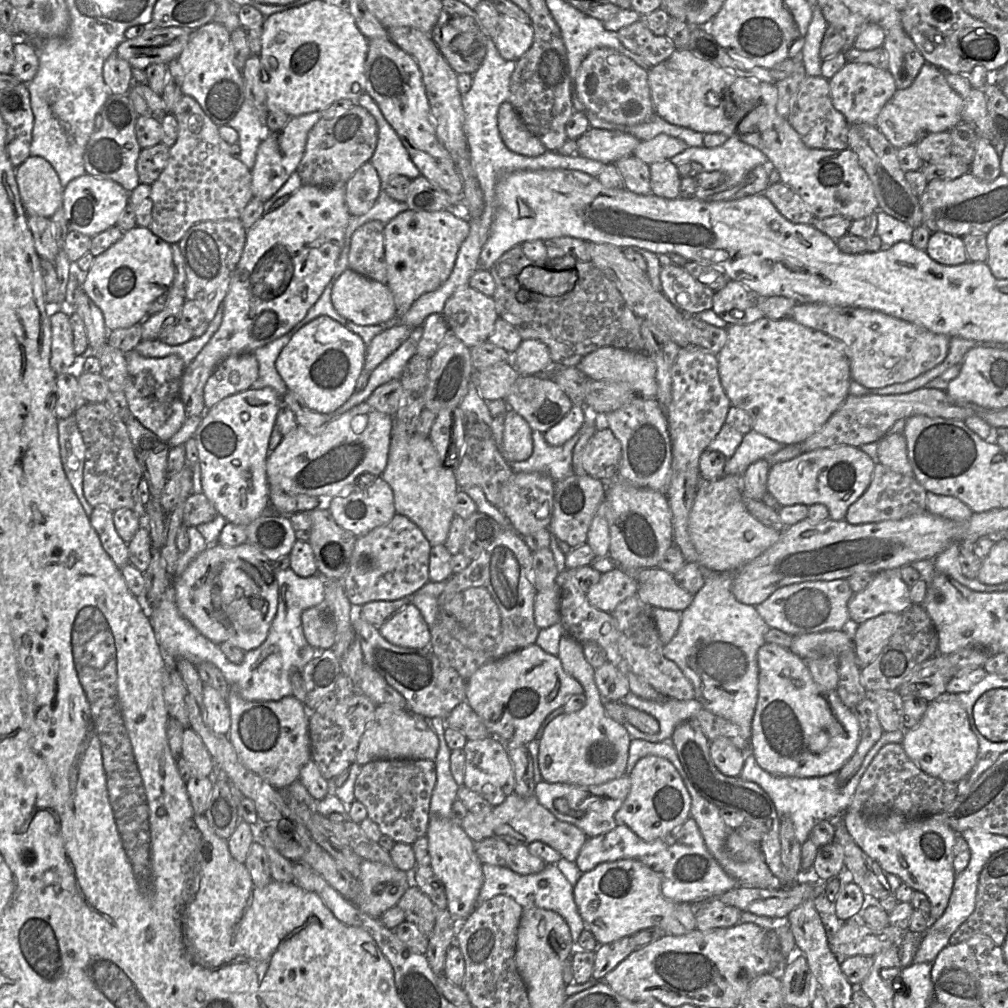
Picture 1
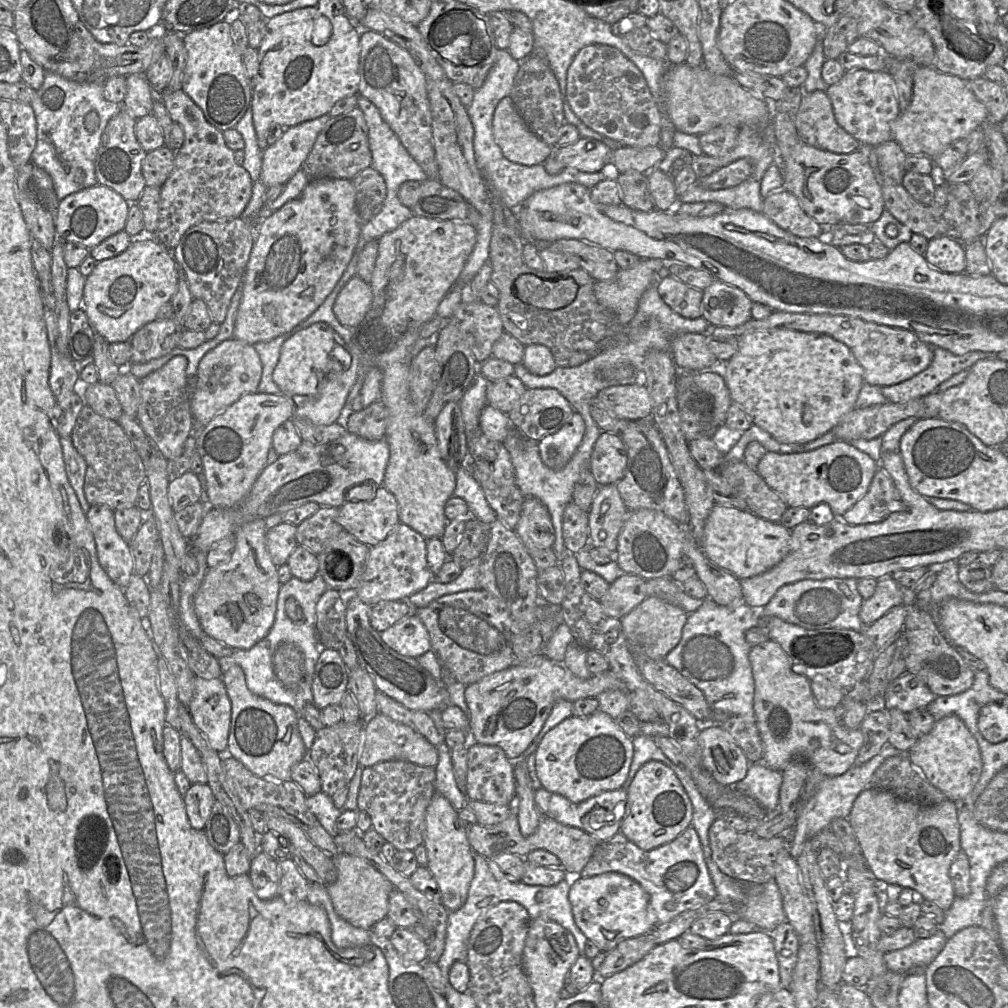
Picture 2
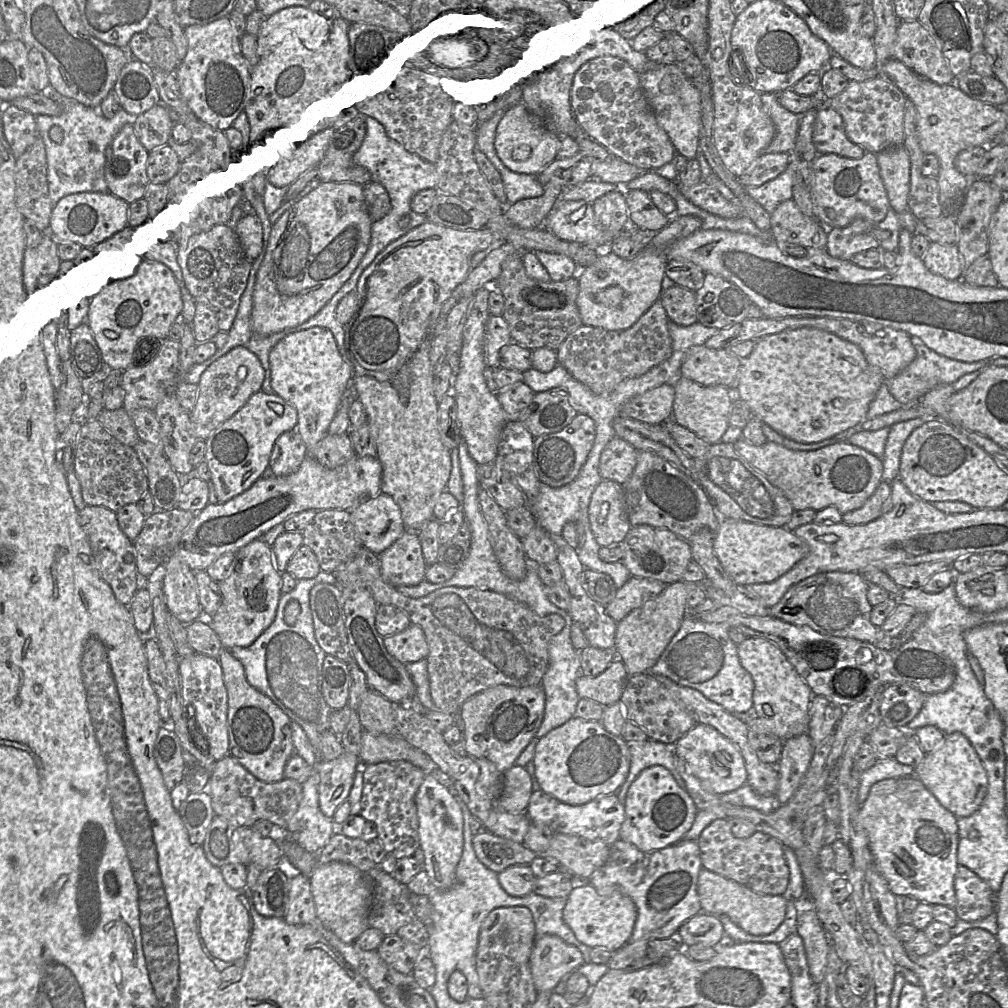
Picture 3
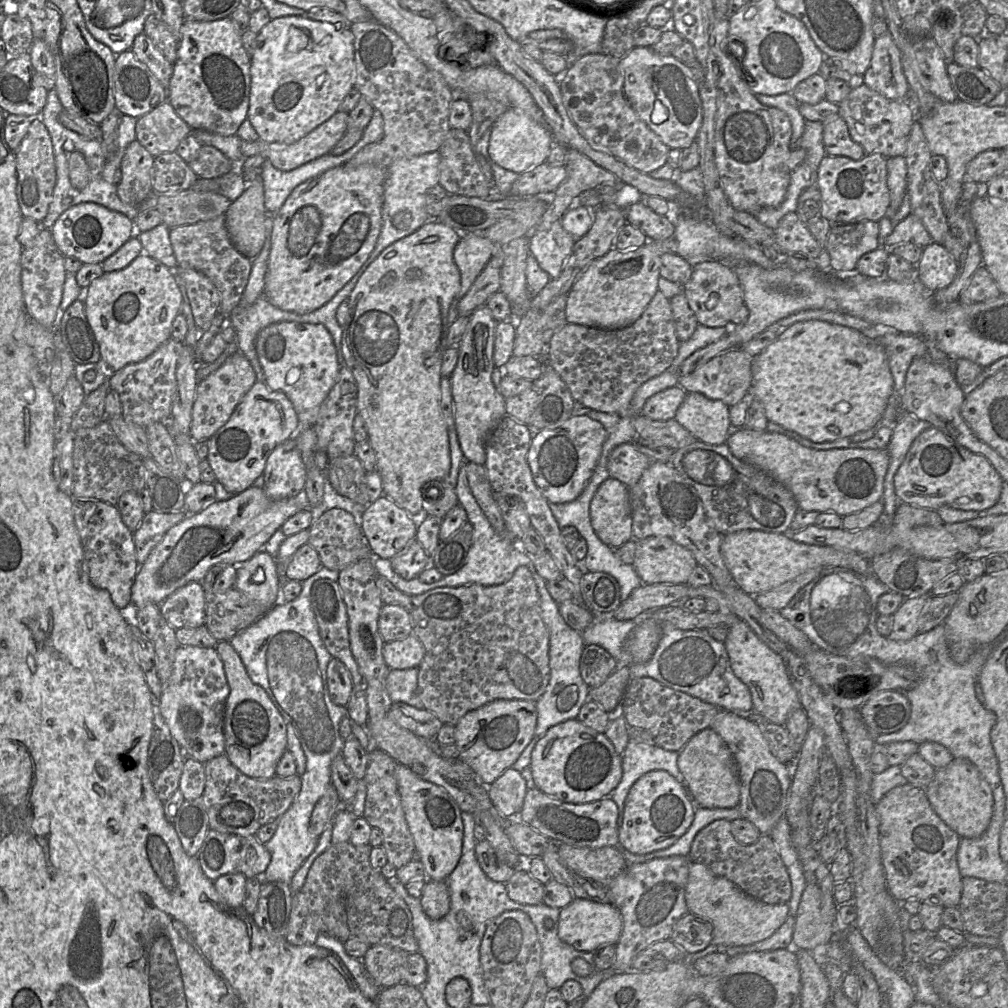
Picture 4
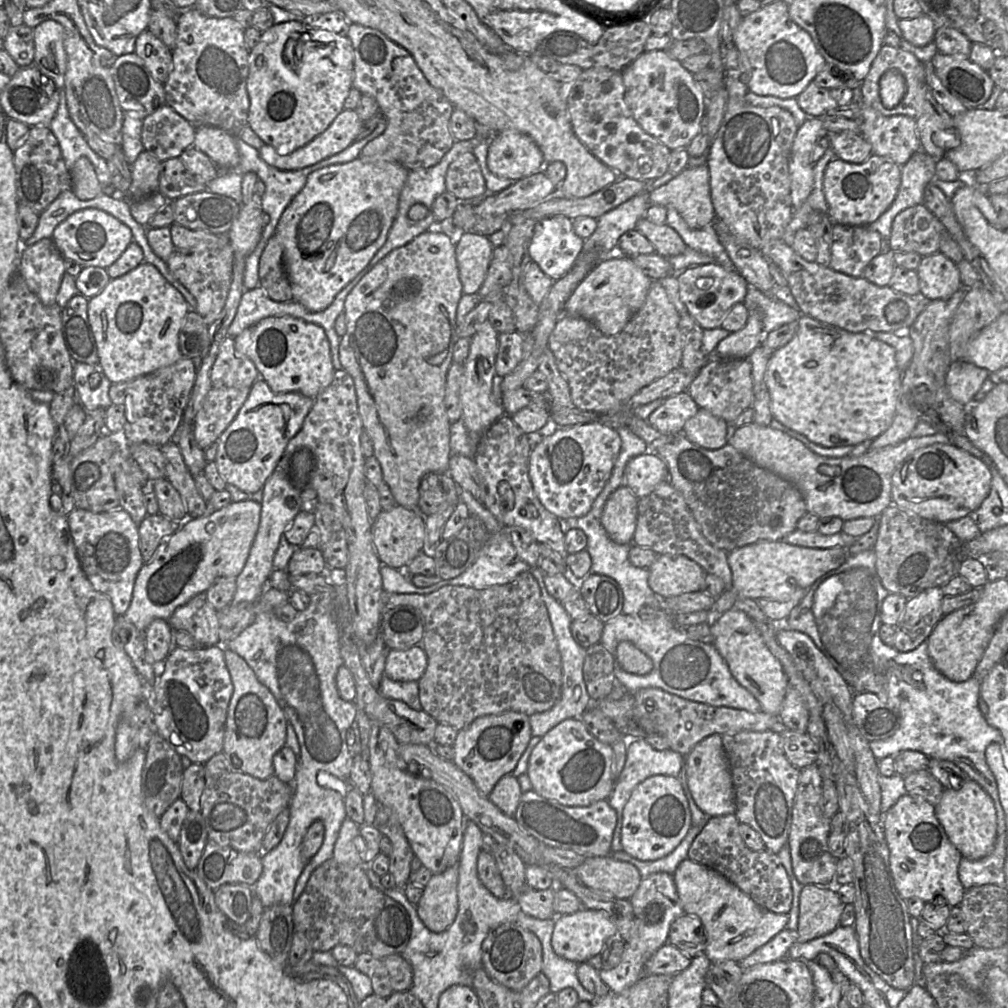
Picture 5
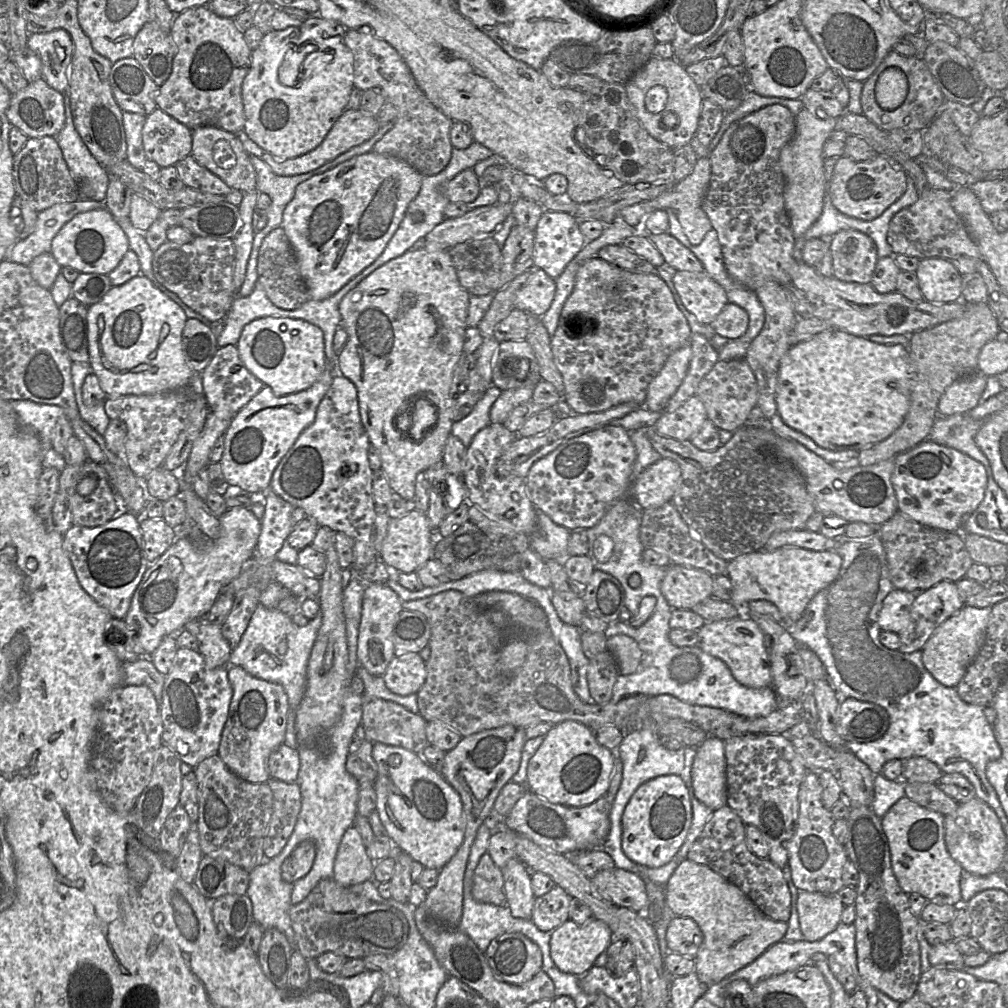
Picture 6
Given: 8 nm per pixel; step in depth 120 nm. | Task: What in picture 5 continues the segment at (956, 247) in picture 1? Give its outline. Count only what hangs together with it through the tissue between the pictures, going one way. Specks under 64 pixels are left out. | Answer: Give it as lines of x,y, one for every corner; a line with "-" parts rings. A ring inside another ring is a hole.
940,251
922,257
916,271
920,294
931,301
948,299
963,288
957,264

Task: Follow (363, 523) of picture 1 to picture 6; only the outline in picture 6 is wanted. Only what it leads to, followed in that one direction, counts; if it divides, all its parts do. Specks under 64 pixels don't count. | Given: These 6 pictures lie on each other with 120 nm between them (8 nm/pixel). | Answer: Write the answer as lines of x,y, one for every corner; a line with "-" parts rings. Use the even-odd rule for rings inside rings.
412,508
405,515
389,520
387,535
383,541
379,559
393,572
416,572
433,557
435,531
426,513

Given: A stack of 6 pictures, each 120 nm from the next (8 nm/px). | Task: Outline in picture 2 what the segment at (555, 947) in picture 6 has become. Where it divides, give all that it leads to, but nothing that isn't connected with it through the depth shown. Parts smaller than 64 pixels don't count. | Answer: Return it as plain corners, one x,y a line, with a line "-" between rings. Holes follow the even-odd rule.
608,872
593,877
581,876
570,888
569,902
577,927
588,940
594,941
602,952
610,952
620,942
648,934
656,927
656,917
650,906
649,895
638,882
620,873

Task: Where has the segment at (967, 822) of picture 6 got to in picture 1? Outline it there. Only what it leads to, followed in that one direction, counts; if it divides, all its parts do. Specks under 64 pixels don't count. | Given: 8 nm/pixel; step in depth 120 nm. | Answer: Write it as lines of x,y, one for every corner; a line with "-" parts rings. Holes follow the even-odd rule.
947,692
929,702
919,724
905,730
902,746
907,756
926,774
943,781
958,783
973,768
978,754
978,740
970,728
965,709
957,700
958,694

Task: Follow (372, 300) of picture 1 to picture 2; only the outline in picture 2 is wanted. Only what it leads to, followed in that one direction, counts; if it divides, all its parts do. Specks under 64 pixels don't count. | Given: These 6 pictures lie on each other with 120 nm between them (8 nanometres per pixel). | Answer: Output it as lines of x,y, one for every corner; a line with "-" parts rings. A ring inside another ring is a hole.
355,275
337,295
333,312
342,325
348,328
357,328
365,318
372,298
369,283

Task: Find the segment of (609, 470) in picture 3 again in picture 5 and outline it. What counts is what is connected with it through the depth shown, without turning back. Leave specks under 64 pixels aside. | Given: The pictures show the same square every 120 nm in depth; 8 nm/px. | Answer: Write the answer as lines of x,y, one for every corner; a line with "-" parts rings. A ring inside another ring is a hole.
647,452
631,458
623,473
624,484
637,498
650,494
656,486
668,480
664,460
655,452

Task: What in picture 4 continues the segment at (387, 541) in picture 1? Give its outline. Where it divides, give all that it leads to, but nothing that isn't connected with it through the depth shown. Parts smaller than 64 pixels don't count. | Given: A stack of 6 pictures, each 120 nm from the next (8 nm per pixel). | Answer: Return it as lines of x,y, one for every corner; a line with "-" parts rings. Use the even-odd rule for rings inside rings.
415,539
393,557
390,562
395,573
405,580
411,580
417,578
431,565
431,556

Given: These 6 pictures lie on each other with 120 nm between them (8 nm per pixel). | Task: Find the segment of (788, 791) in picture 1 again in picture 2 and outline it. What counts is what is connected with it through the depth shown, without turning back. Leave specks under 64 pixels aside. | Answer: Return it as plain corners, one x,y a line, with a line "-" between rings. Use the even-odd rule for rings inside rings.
886,744
882,750
877,754
876,756
872,757
870,760
866,761
865,763
851,767
847,772
845,772
842,775
836,776
836,777
828,777
826,778
823,783
821,784
821,787
817,791
817,793
806,800
802,805
800,805
800,799
799,799
799,813
798,817
796,819
796,824
791,832
791,835
788,835
789,843
790,845
790,854
793,858
797,859
798,856
803,851
804,844
811,840
812,837
817,835
819,832
821,832
824,829
830,828
831,822
835,818
846,818
849,816
853,803
856,800
856,798
859,796
859,794
867,789
870,786
871,777
875,770
883,763
885,759
891,756
901,756
901,757
908,757
907,751
902,751
894,748
891,744
-
754,762
750,764
745,778
734,786
741,793
756,800
768,812
772,812
779,809
782,778
782,772
764,763

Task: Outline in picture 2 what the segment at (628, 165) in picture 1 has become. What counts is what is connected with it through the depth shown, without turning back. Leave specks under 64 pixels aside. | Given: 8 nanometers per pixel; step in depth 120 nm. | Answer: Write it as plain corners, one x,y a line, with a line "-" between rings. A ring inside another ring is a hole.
628,170
614,175
620,192
622,203
637,211
650,212
655,208
654,200
648,186
648,175
636,170

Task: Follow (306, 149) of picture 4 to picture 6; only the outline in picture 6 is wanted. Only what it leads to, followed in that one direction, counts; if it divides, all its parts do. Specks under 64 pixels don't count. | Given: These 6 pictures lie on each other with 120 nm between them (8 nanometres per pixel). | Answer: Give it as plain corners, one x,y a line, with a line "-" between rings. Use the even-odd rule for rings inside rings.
345,109
335,121
323,141
313,150
287,160
277,160
273,155
264,151
260,158
268,164
273,172
280,176
293,176
307,173
369,140
376,134
379,127
380,124
374,115
364,113
360,109

